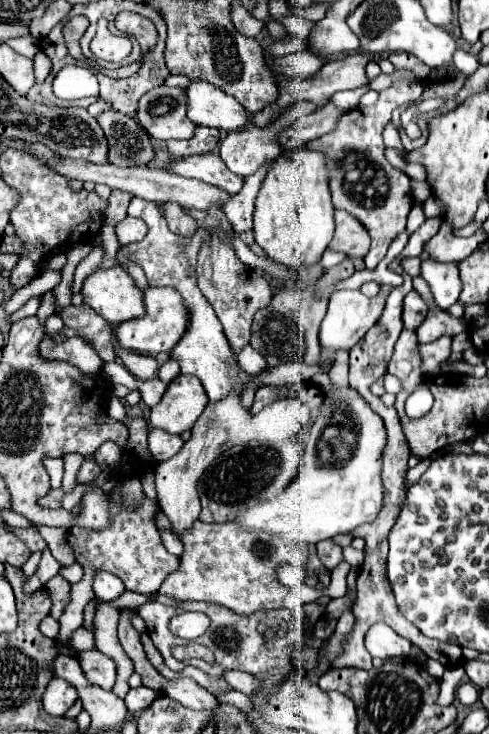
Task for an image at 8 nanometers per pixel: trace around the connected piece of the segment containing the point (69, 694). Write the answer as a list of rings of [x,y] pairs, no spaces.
[[[52,678],[50,684],[46,686],[46,692],[44,692],[44,708],[48,714],[52,716],[64,716],[66,710],[76,702],[78,698],[78,692],[76,688],[72,688],[72,684],[68,684],[66,680],[60,680],[60,678]]]

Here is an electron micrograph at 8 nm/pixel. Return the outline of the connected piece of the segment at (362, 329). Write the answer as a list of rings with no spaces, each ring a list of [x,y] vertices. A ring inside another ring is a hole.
[[[336,290],[332,294],[332,298],[330,298],[328,314],[326,314],[326,318],[322,320],[322,326],[320,326],[320,346],[322,346],[322,352],[326,356],[332,356],[338,350],[350,352],[350,348],[356,346],[356,342],[360,342],[364,338],[364,334],[380,318],[380,312],[384,310],[386,294],[390,294],[390,292],[384,290],[380,296],[368,298],[362,292],[358,292],[358,290]]]

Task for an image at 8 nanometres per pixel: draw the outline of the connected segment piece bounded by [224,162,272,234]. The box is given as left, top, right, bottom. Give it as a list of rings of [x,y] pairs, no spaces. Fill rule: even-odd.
[[[266,162],[256,174],[252,174],[250,178],[246,178],[244,182],[244,188],[232,196],[232,200],[224,206],[224,214],[226,218],[230,220],[232,228],[236,234],[240,232],[246,232],[246,230],[252,230],[252,210],[254,210],[254,198],[260,190],[260,184],[266,176],[266,170],[270,168],[272,162]]]

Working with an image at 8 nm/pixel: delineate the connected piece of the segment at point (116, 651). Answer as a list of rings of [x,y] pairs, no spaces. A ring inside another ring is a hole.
[[[108,604],[98,606],[96,614],[94,614],[94,640],[96,640],[96,650],[100,650],[102,654],[110,656],[116,662],[118,680],[116,680],[112,692],[116,696],[124,698],[126,692],[130,690],[128,678],[134,674],[134,662],[128,658],[128,654],[118,644],[118,636],[116,636],[118,618],[120,618],[118,608],[112,608]]]

